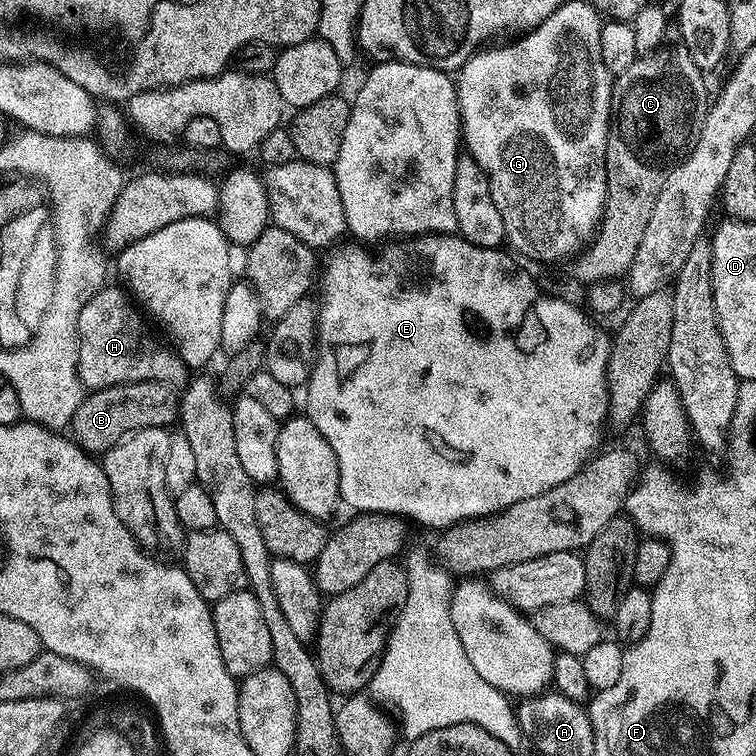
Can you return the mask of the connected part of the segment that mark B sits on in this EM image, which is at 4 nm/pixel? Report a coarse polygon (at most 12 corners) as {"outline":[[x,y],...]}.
{"outline":[[160,380],[89,391],[71,439],[103,454],[132,432],[175,425]]}

